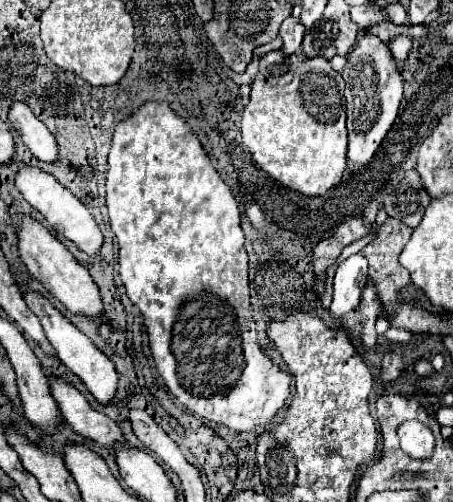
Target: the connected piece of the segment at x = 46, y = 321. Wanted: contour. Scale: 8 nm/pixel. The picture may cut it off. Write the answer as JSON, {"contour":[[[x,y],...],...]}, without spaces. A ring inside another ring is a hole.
{"contour":[[[24,290],[24,300],[30,306],[30,310],[40,318],[40,324],[44,328],[46,338],[50,340],[50,344],[54,346],[60,362],[72,372],[76,374],[88,388],[88,392],[100,402],[100,404],[112,404],[116,398],[116,388],[118,388],[118,374],[114,370],[114,364],[108,356],[104,356],[90,340],[88,336],[84,336],[74,324],[68,322],[68,318],[64,318],[44,296],[36,294],[34,290]]]}

